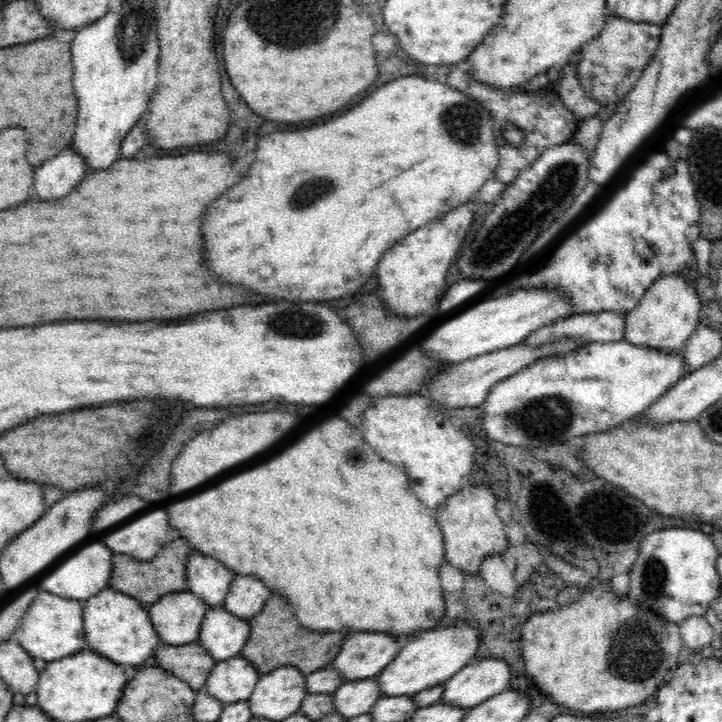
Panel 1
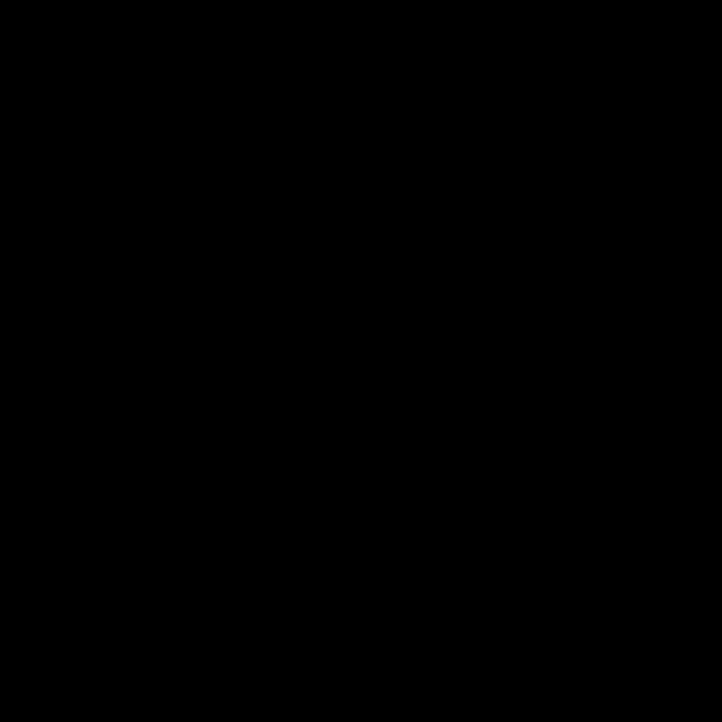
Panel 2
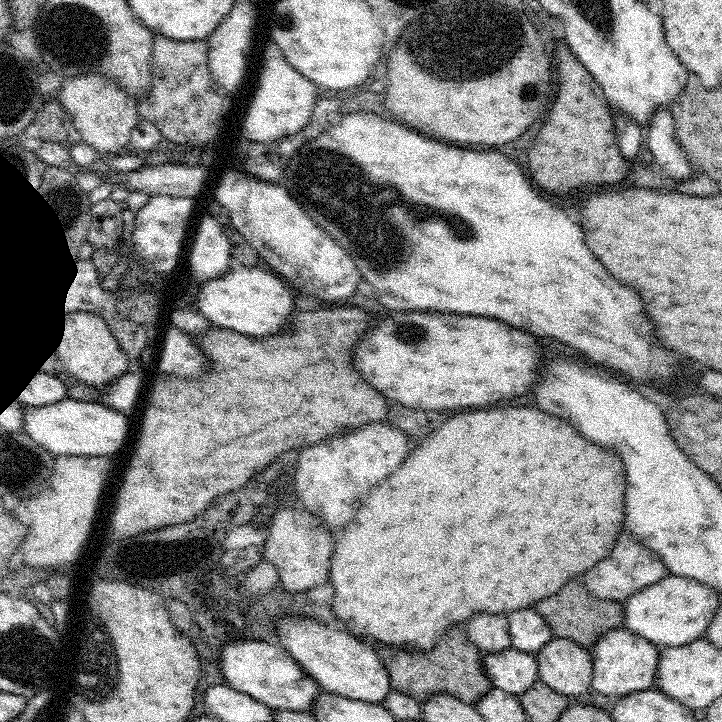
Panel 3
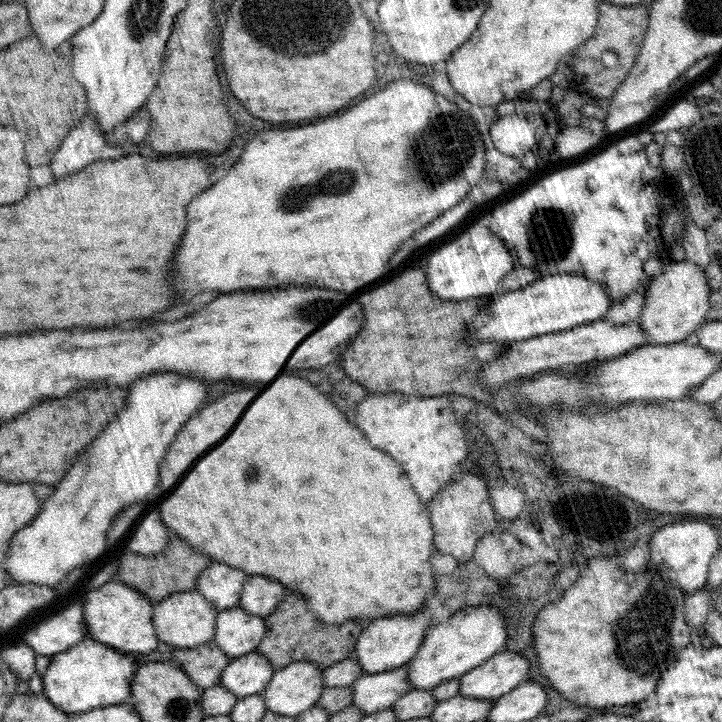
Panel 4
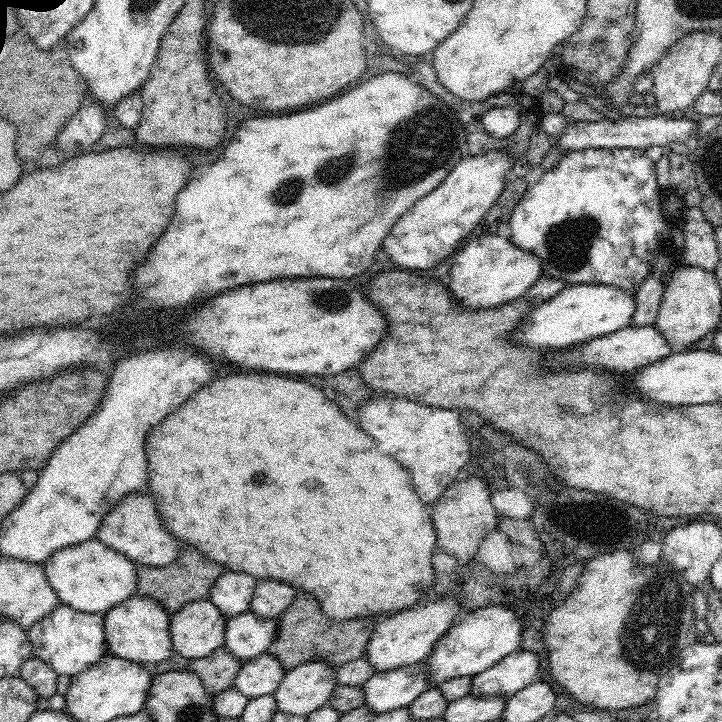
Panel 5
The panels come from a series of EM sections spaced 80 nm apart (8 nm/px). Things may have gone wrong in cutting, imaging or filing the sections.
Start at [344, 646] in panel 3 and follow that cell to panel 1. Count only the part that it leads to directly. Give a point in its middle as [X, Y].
[362, 656]

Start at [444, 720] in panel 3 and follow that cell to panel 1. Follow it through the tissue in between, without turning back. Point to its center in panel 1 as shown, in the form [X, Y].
[278, 695]

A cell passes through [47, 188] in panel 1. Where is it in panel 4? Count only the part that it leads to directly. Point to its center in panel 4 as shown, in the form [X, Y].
[85, 145]

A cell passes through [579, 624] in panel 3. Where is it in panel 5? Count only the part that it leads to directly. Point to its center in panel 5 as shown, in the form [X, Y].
[188, 580]

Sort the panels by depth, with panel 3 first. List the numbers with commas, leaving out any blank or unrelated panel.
3, 5, 4, 1

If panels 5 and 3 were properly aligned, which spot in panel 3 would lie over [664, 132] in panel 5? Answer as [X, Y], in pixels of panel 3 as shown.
[121, 184]

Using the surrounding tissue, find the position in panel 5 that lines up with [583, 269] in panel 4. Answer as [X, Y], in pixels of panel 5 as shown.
[595, 283]

